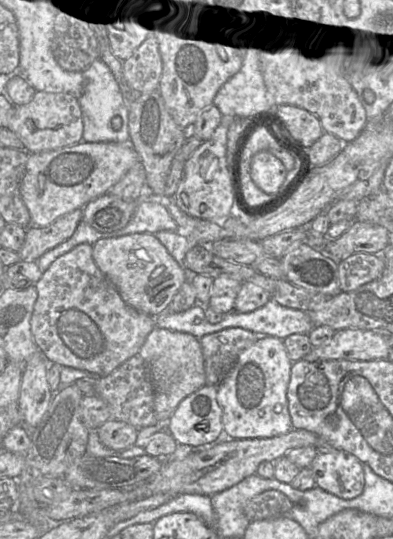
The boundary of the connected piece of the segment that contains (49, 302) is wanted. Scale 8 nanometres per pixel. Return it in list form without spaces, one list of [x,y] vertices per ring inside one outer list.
[[[82,243],[55,259],[35,284],[37,300],[31,317],[35,344],[49,364],[91,372],[99,377],[112,373],[129,358],[138,355],[148,334],[156,327],[155,318],[126,304],[116,288],[99,270],[93,259],[93,245]]]

